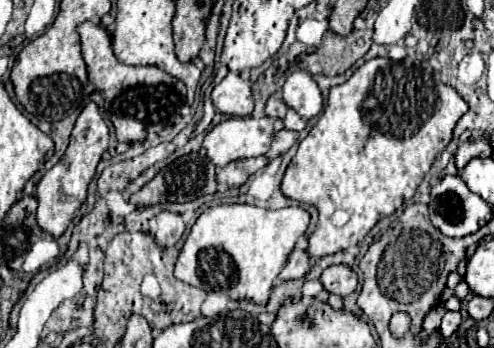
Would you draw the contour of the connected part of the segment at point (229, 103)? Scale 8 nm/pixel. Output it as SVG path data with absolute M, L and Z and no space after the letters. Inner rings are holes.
M228 74L212 90L212 102L220 114L226 116L250 116L254 110L250 82L242 80L240 74Z

